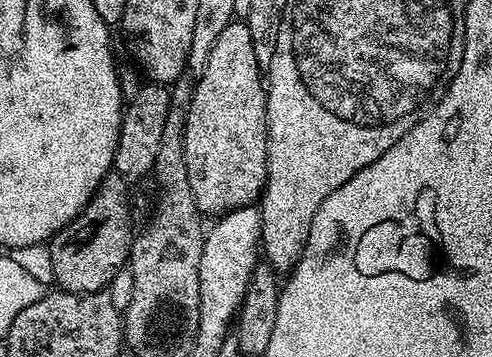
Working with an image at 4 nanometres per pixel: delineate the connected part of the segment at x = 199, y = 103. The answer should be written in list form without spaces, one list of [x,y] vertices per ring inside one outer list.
[[[234,20],[222,28],[210,52],[210,60],[206,60],[206,68],[195,79],[192,103],[186,116],[184,151],[190,192],[201,215],[221,216],[251,206],[264,193],[268,179],[268,96],[262,67],[254,57],[254,44],[250,44],[247,21]]]

